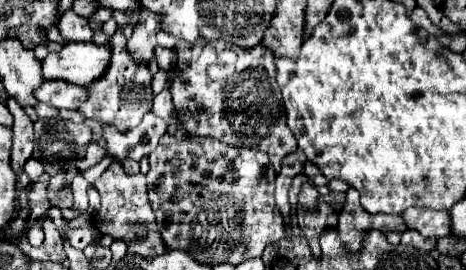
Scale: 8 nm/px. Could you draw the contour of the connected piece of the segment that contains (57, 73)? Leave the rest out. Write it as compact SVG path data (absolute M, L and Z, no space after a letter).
M68 43L58 53L52 51L42 59L42 75L44 79L62 79L76 85L88 85L104 73L108 61L108 43Z

